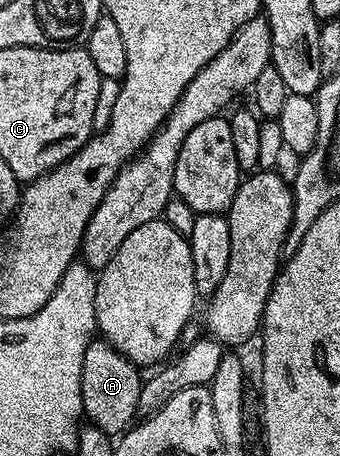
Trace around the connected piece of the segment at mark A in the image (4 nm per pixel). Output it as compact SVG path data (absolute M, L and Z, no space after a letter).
M94 339L86 347L86 359L82 359L82 403L84 404L84 417L95 428L109 435L120 435L137 420L138 395L142 384L141 370L130 358L124 357L112 346L109 341Z

